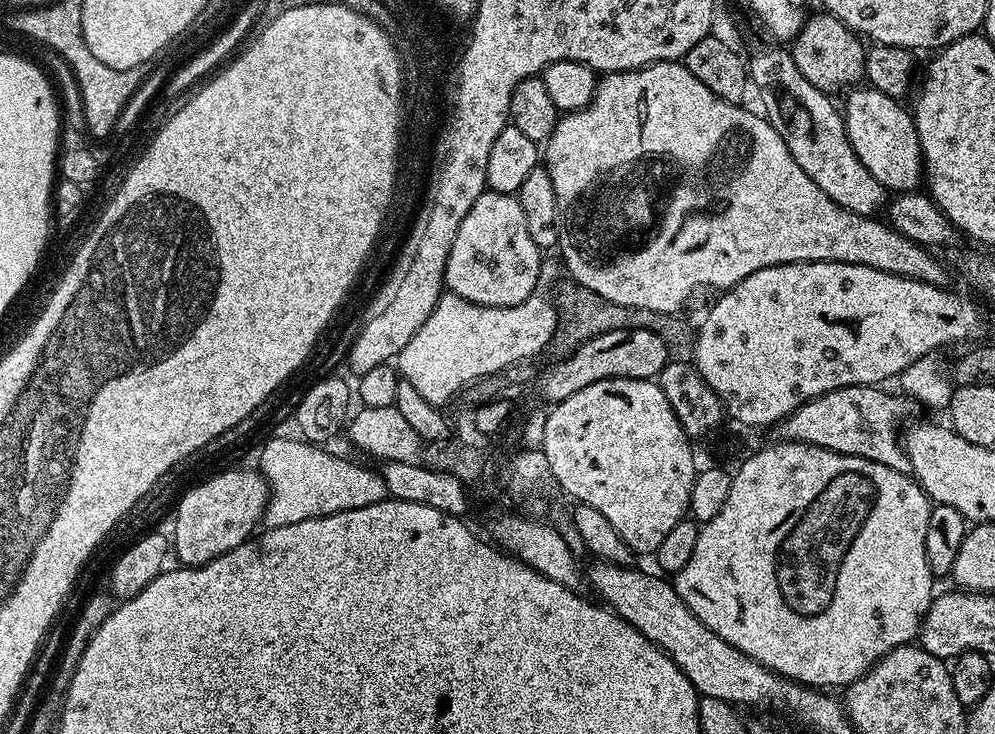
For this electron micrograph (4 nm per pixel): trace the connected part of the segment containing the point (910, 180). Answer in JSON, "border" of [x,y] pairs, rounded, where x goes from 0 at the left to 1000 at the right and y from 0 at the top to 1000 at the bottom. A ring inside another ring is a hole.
{"border":[[[875,117],[857,119],[849,131],[852,131],[848,136],[848,144],[846,142],[849,180],[853,185],[858,208],[862,213],[862,219],[870,226],[874,237],[893,263],[922,260],[927,251],[929,214],[925,211],[925,189],[921,181],[921,166],[917,162],[916,151],[912,146],[909,149],[904,135],[894,132]]]}

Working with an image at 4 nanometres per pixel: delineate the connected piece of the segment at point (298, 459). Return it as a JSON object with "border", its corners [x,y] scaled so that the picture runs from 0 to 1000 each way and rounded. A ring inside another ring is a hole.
{"border":[[[277,594],[267,601],[261,616],[259,642],[269,658],[269,687],[265,691],[263,710],[266,721],[291,717],[295,711],[308,711],[312,706],[324,706],[348,695],[360,695],[364,689],[376,689],[376,684],[384,684],[390,676],[390,665],[381,642],[373,643],[370,638],[326,638],[327,612],[305,598],[296,598]]]}

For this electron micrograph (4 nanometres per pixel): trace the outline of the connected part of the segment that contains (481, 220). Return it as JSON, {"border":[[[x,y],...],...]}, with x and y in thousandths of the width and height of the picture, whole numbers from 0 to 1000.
{"border":[[[488,259],[472,281],[472,292],[464,297],[464,308],[460,308],[460,319],[456,323],[456,335],[452,335],[452,351],[448,357],[446,384],[449,396],[457,403],[468,406],[474,414],[483,414],[493,420],[521,417],[521,411],[529,411],[540,396],[539,386],[543,381],[543,349],[545,339],[533,324],[533,312],[529,308],[529,292],[525,292],[525,281],[518,266],[510,262]]]}

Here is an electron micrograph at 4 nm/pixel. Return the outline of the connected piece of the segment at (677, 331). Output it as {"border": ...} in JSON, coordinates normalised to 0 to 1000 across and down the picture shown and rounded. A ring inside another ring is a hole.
{"border":[[[578,384],[563,387],[559,392],[557,413],[559,417],[559,452],[547,474],[546,484],[552,485],[552,492],[568,490],[589,466],[598,458],[604,458],[617,450],[633,450],[644,447],[653,450],[665,460],[665,466],[676,481],[694,481],[695,470],[699,466],[699,447],[687,432],[687,428],[677,425],[662,425],[661,422],[645,422],[645,417],[621,417],[601,401],[597,395],[589,395],[589,390]]]}

